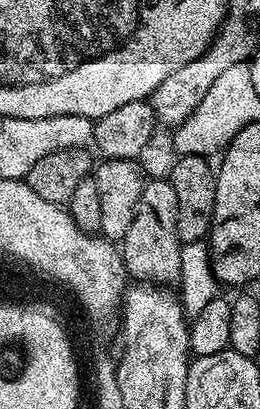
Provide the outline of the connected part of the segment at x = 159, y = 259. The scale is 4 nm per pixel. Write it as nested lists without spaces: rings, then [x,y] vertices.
[[[168,178],[146,179],[143,194],[139,194],[139,206],[135,206],[135,218],[127,234],[119,242],[119,251],[125,261],[125,270],[130,277],[144,278],[158,286],[173,286],[181,279],[181,239],[179,238],[179,198],[175,198],[175,186]]]

